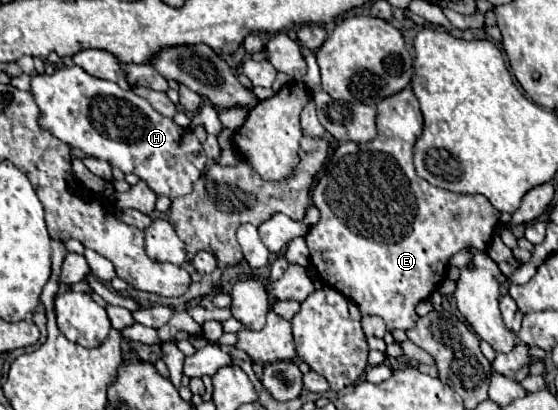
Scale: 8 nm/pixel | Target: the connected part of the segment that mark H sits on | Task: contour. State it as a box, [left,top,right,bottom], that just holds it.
[32,67,206,199]

